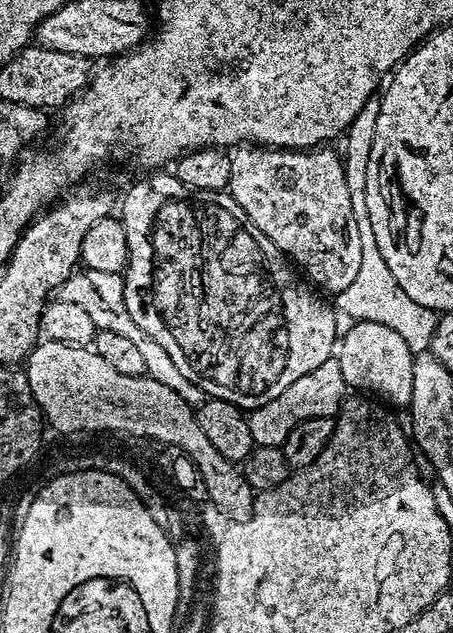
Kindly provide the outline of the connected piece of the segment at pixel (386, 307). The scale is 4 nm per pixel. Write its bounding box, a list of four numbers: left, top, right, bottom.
[333,95,437,352]

